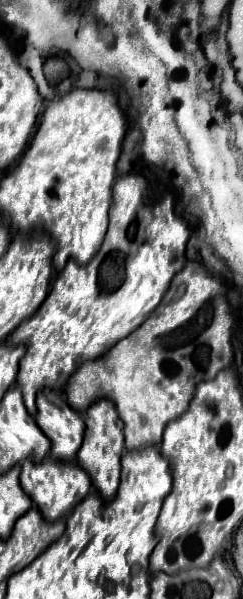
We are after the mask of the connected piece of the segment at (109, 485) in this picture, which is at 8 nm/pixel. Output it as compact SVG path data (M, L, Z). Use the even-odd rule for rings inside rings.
M101 398L89 406L85 412L85 440L77 452L77 462L85 472L89 472L99 496L103 500L111 500L119 486L121 474L121 454L123 454L123 420L117 414L117 408L111 400Z

